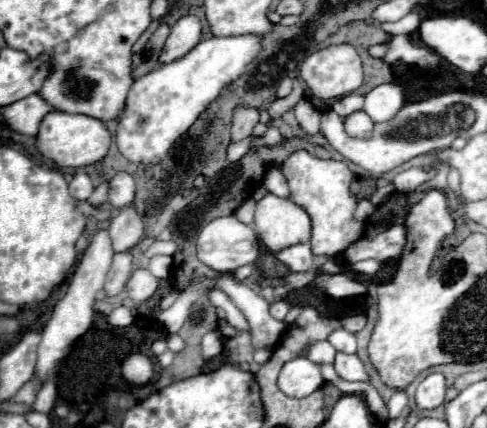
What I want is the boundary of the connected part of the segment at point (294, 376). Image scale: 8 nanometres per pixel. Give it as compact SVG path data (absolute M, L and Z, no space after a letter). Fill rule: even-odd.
M306 357L288 361L282 367L280 377L278 377L280 391L288 397L294 397L294 399L308 397L316 389L320 389L322 385L324 385L324 379L322 379L320 367Z

